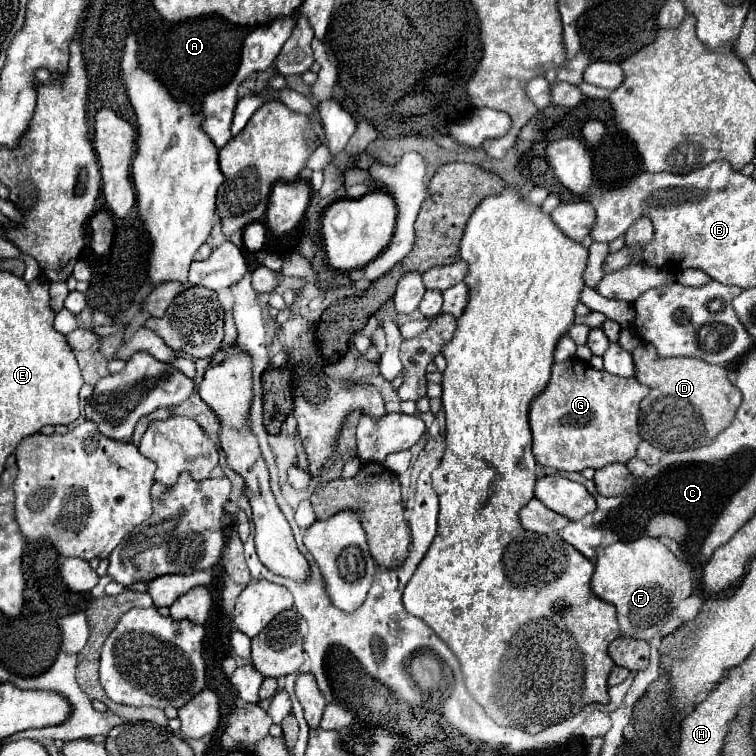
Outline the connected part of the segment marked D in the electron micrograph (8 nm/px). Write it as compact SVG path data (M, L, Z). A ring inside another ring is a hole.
M642 342L634 352L636 378L650 386L650 394L640 404L640 436L660 450L682 452L706 446L734 418L742 394L728 380L720 364L708 364L700 358L660 358L656 348Z

